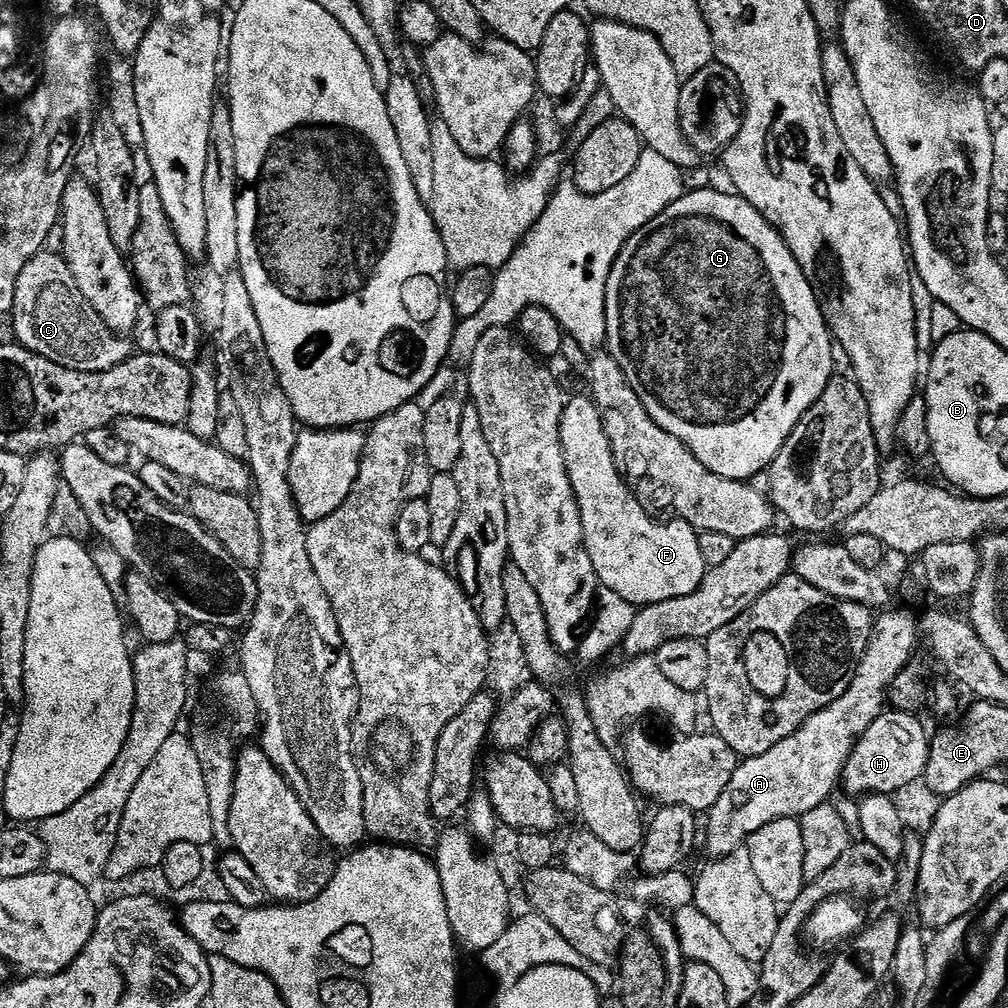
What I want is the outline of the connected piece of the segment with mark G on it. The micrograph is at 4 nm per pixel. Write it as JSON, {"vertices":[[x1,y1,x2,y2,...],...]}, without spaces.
{"vertices":[[704,188,701,192,685,191,662,214,655,216,646,226,642,226,624,244,624,249,612,263,612,269,606,282,606,351,612,355,614,362,622,366,622,374,626,374,626,383,638,394,642,406,650,414,666,434,674,434,678,442,682,442,692,451,694,458,706,466,714,474,731,480,751,481,771,465,780,452,780,448,788,440,797,422,818,402,822,390,832,380,832,348,834,337,830,331,829,321,824,320,824,312,820,309,820,300,808,281,809,273,794,258,794,254,786,246,777,228,772,228,750,202,741,196,728,192,715,192,712,188]]}

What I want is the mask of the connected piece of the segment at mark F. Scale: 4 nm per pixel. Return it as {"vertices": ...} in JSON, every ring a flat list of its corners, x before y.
{"vertices":[[587,395,576,396,573,400,571,397,565,403,560,423,560,441,566,470,580,511,584,545,590,554,590,562,594,562,597,581,614,594,618,594,618,598,633,606,657,604,666,602,670,598,682,598,686,594,694,594,706,571,696,529,691,528,685,520,672,518,667,522,661,522,644,511,632,495,631,488,624,483,620,471,616,469,610,442,602,426,602,418,598,414,596,403]]}

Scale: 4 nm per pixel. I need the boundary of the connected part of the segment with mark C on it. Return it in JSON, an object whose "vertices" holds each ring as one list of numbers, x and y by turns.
{"vertices":[[51,250,38,253,27,266,18,274,18,282,14,290,14,306,10,313,10,328,16,331,15,343,20,347,30,350,36,356,46,358,58,366,66,366,70,370,79,372,105,372,114,366,118,366,129,356,133,355,134,348,127,335,111,332,102,322,102,318,86,302,82,290,74,282,74,278,68,269,68,263,64,261,63,255,56,256]]}

